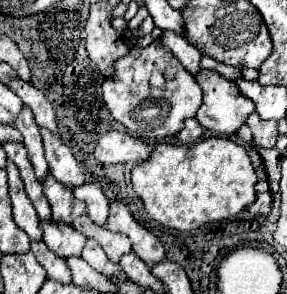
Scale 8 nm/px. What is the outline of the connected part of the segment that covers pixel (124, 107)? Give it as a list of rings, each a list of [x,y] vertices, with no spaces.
[[[153,42],[149,48],[131,48],[131,52],[115,64],[115,74],[103,82],[103,100],[111,112],[111,116],[121,122],[127,132],[139,138],[165,138],[173,136],[183,128],[183,120],[195,116],[201,106],[201,88],[195,78],[181,66],[181,62],[161,46],[161,42]]]

